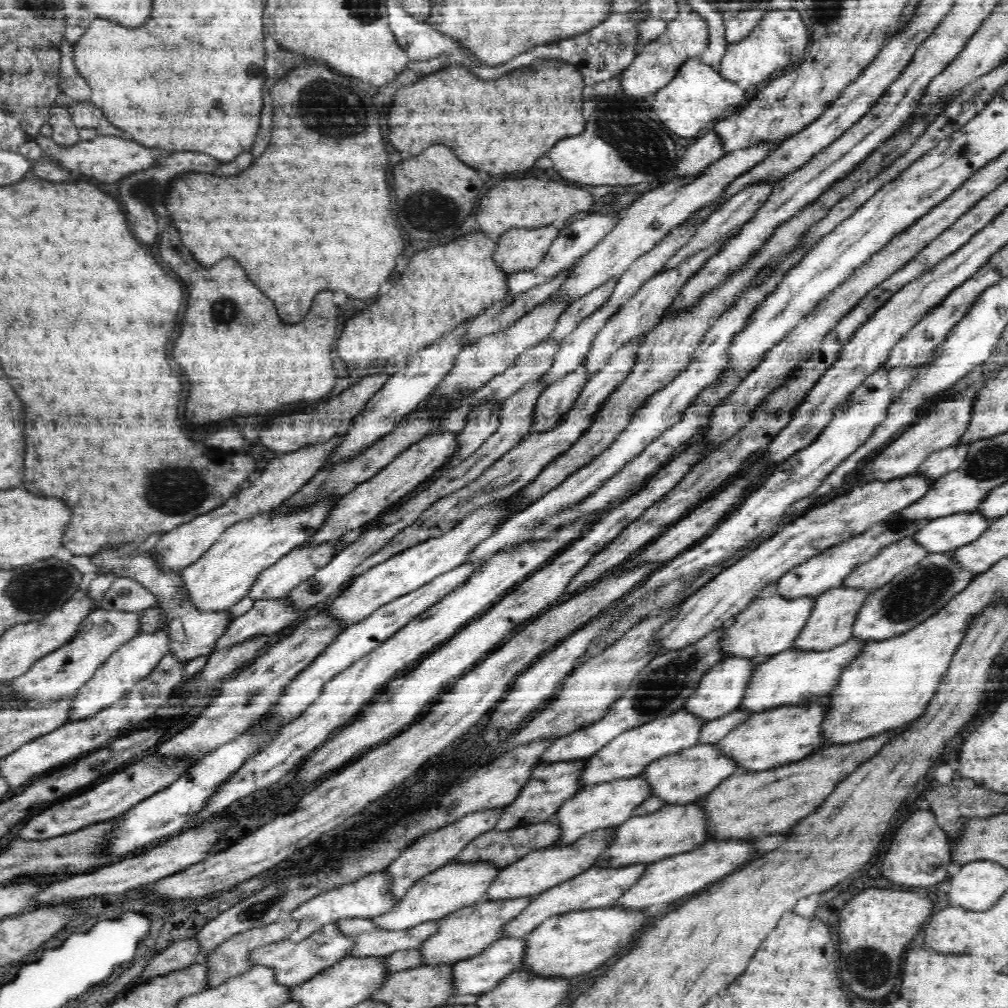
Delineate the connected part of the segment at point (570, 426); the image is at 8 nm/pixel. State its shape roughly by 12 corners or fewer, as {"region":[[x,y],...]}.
{"region":[[641,334],[589,377],[554,428],[530,433],[439,498],[354,570],[436,538],[528,486],[594,422],[633,370]]}

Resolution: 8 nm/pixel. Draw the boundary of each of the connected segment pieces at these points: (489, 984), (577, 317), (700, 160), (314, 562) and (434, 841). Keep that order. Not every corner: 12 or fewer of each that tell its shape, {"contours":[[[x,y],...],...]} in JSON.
{"contours":[[[502,937],[451,964],[456,995],[522,970],[524,940]],[[612,278],[568,304],[550,332],[562,342],[610,298]],[[708,128],[686,150],[676,177],[703,172],[725,156]],[[340,539],[294,549],[257,576],[248,597],[286,597],[333,559]],[[502,808],[464,815],[387,865],[395,898],[495,830]]]}

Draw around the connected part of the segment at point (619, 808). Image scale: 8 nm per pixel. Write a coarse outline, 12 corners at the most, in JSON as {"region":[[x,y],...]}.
{"region":[[638,775],[581,788],[551,821],[556,844],[617,827],[651,798]]}

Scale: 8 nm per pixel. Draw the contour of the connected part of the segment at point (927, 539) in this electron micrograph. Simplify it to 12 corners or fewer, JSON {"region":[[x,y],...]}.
{"region":[[977,511],[929,520],[912,537],[930,554],[976,540],[990,522]]}

